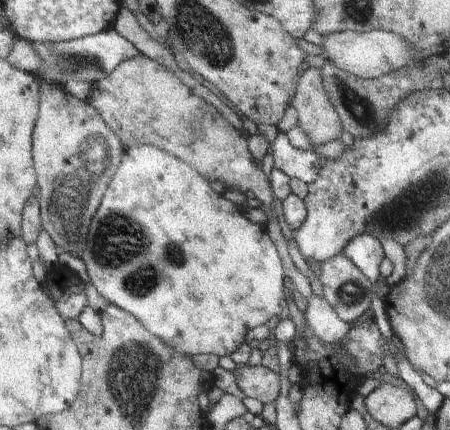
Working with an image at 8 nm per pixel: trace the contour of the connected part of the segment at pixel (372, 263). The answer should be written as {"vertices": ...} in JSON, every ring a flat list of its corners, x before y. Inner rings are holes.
{"vertices":[[360,234,344,249,344,253,375,282,380,277,380,263,384,261,382,242,372,234]]}

